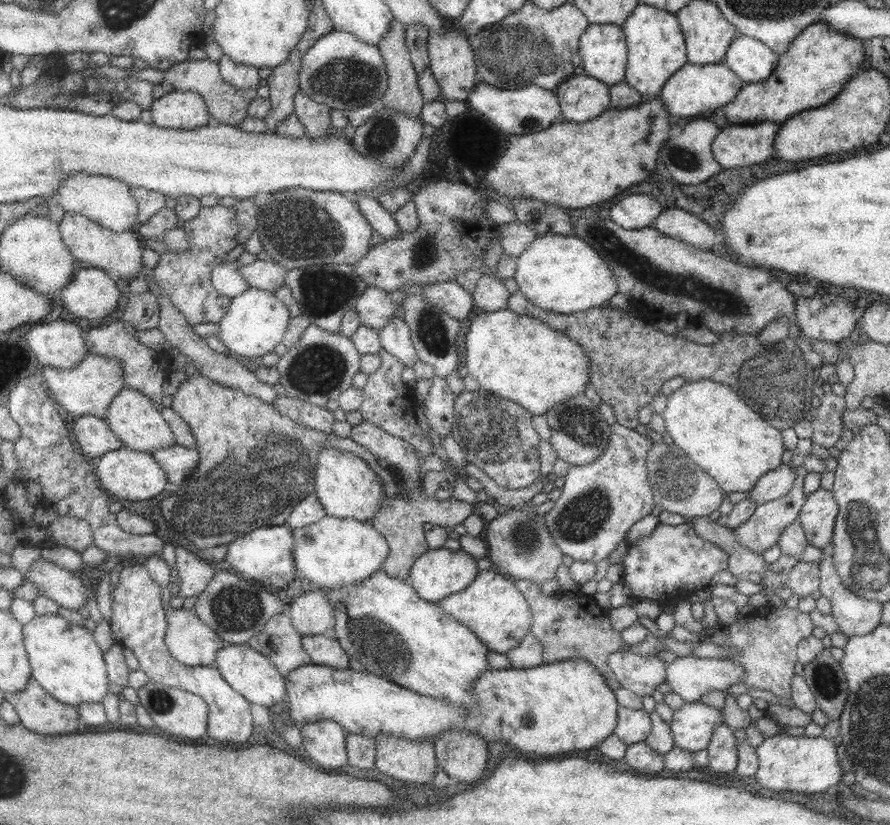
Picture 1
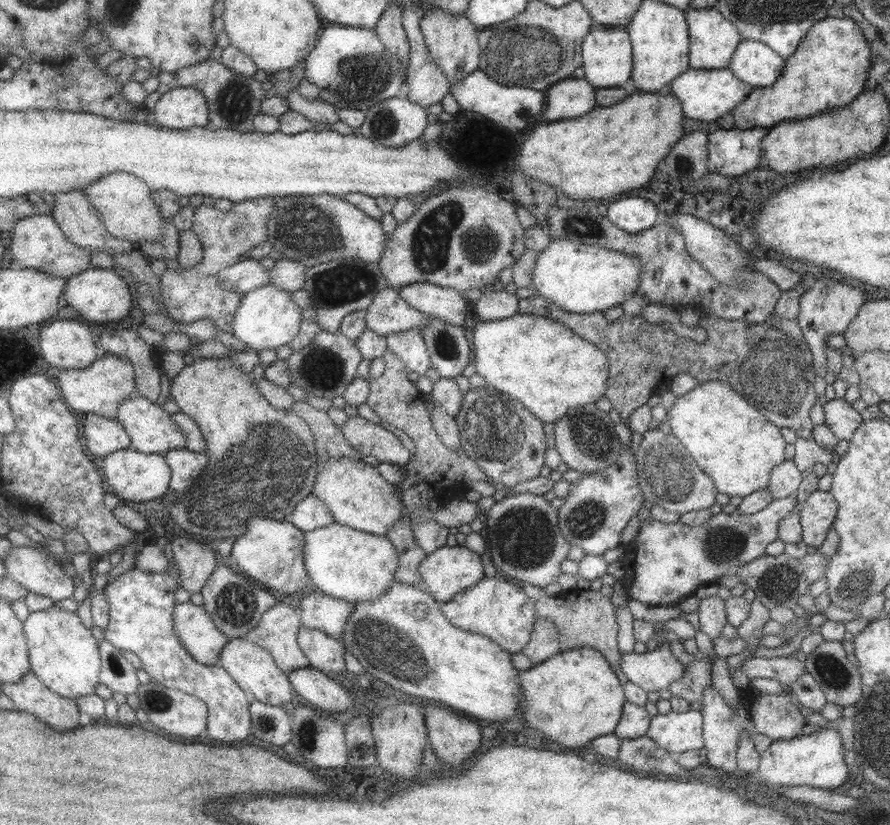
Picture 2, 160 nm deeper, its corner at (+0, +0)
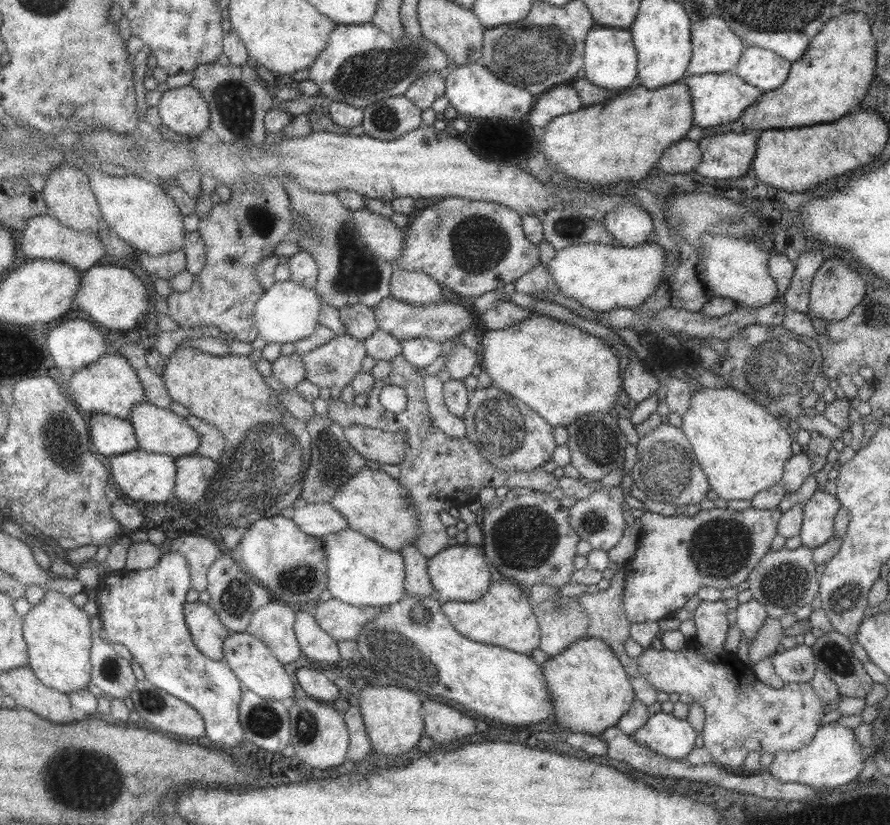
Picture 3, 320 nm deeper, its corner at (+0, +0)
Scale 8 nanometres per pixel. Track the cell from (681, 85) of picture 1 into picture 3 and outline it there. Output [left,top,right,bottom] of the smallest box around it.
[681,72,763,128]

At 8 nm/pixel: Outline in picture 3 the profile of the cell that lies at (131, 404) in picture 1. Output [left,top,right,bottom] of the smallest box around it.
[129,402,200,458]

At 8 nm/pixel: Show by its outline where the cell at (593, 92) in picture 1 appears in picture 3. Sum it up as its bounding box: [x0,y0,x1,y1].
[526,84,582,128]

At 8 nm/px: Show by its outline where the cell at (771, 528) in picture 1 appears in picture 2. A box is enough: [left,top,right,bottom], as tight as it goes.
[619,495,800,606]

